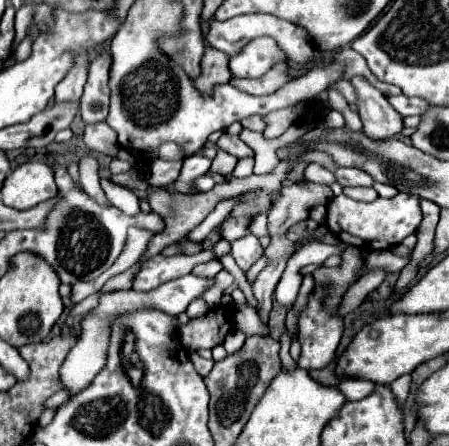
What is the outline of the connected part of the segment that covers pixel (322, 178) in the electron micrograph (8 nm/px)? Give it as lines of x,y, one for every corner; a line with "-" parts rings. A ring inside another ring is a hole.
315,163
309,164
308,167
306,167
304,178
309,181
314,181
315,183
324,183
329,186
334,183
334,173

